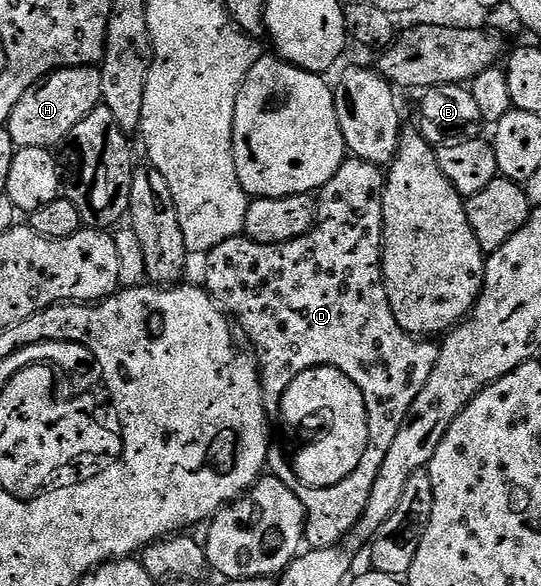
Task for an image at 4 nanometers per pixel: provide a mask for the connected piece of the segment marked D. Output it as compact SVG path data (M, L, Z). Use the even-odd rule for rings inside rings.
M358 158L344 159L343 164L327 182L323 188L317 193L317 203L315 206L315 223L304 236L293 238L284 244L258 244L256 240L248 240L246 235L240 234L229 238L225 242L221 242L217 246L213 246L213 250L206 253L205 260L207 265L203 268L203 280L205 291L215 305L227 313L228 317L237 325L238 331L251 339L250 347L253 349L253 355L259 361L259 371L263 381L263 405L267 407L268 413L275 414L279 410L279 398L284 388L289 386L289 382L293 382L293 378L297 378L297 374L306 368L313 366L321 366L328 364L329 366L337 366L337 370L341 370L345 374L349 374L349 378L353 378L353 382L357 382L357 386L361 390L361 394L365 398L365 410L369 418L369 438L371 444L365 446L365 454L361 458L361 462L357 466L357 470L350 472L341 482L337 482L328 488L310 488L308 484L302 484L300 480L292 479L289 484L289 492L292 497L297 499L298 507L302 508L305 517L305 544L308 549L313 548L334 548L346 537L348 532L352 532L355 523L363 517L365 510L365 502L369 502L369 494L373 490L373 482L377 482L377 470L381 470L381 462L385 462L385 454L389 454L389 446L393 446L393 438L397 438L397 430L401 430L403 419L409 414L409 406L413 406L413 402L417 398L417 394L421 394L421 390L425 386L425 382L429 382L429 374L433 370L433 366L439 357L439 348L436 347L430 339L420 338L418 336L410 336L402 326L397 322L397 318L393 314L393 310L389 306L389 298L387 291L383 285L383 182L385 176L381 171L380 165L370 164Z

